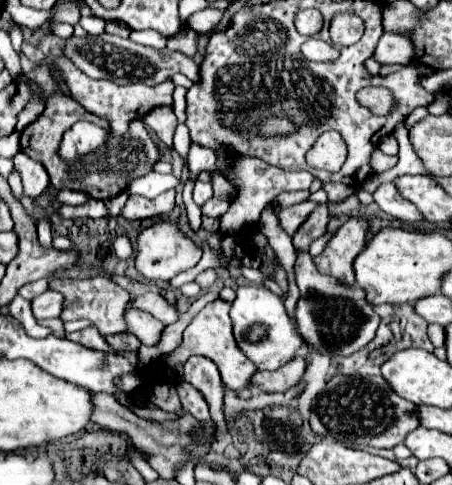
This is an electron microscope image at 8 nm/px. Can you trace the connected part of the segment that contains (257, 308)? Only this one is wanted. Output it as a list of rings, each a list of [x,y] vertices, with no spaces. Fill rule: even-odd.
[[[258,285],[238,287],[236,299],[230,309],[230,317],[234,323],[234,337],[238,347],[258,369],[268,369],[268,371],[280,369],[282,365],[294,359],[296,351],[304,343],[304,339],[298,335],[292,319],[284,309],[282,297],[274,295],[266,287],[258,287]]]

